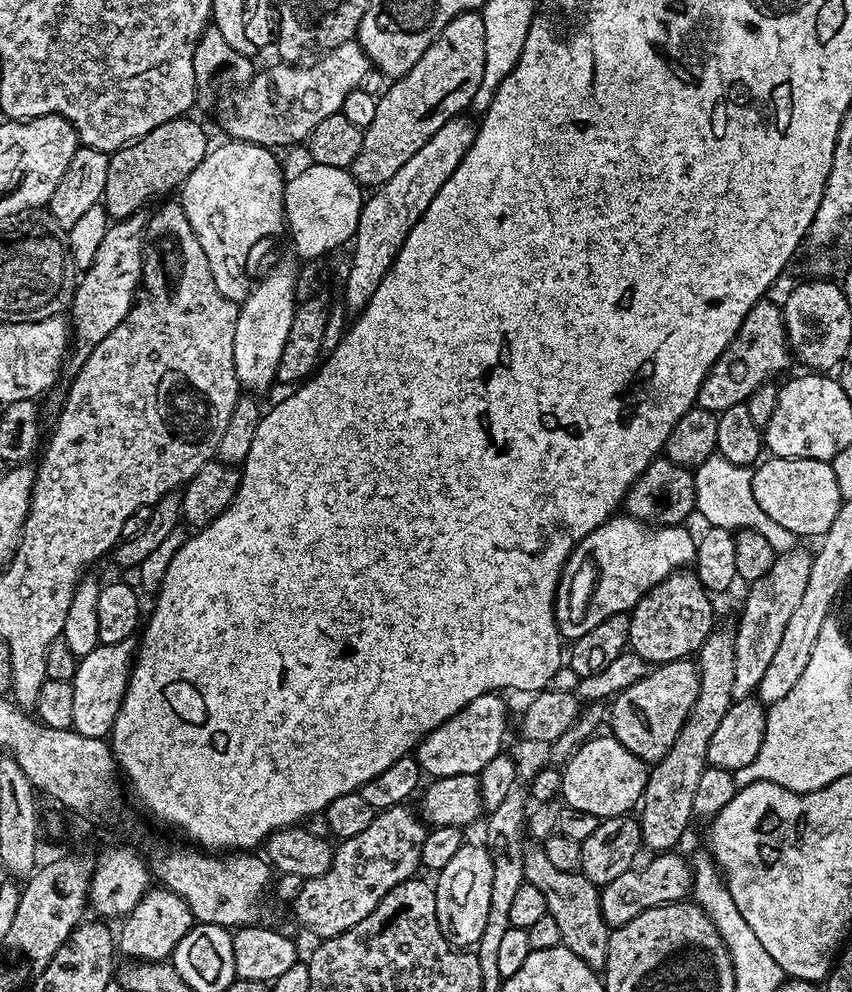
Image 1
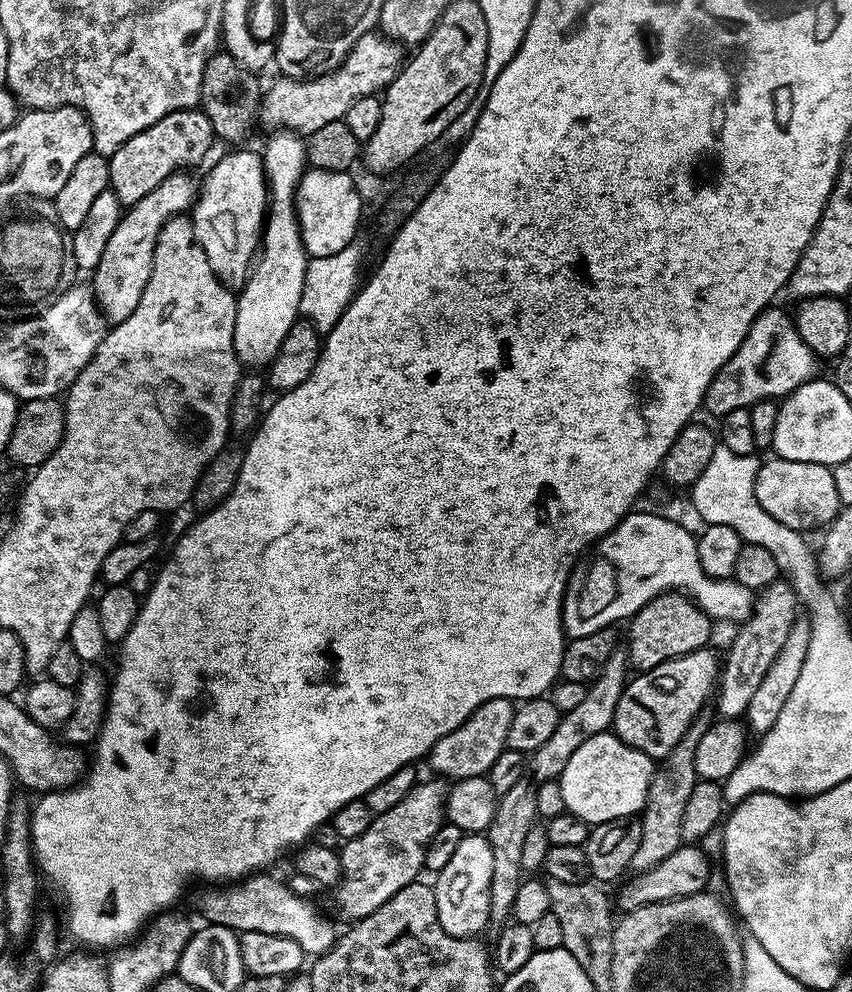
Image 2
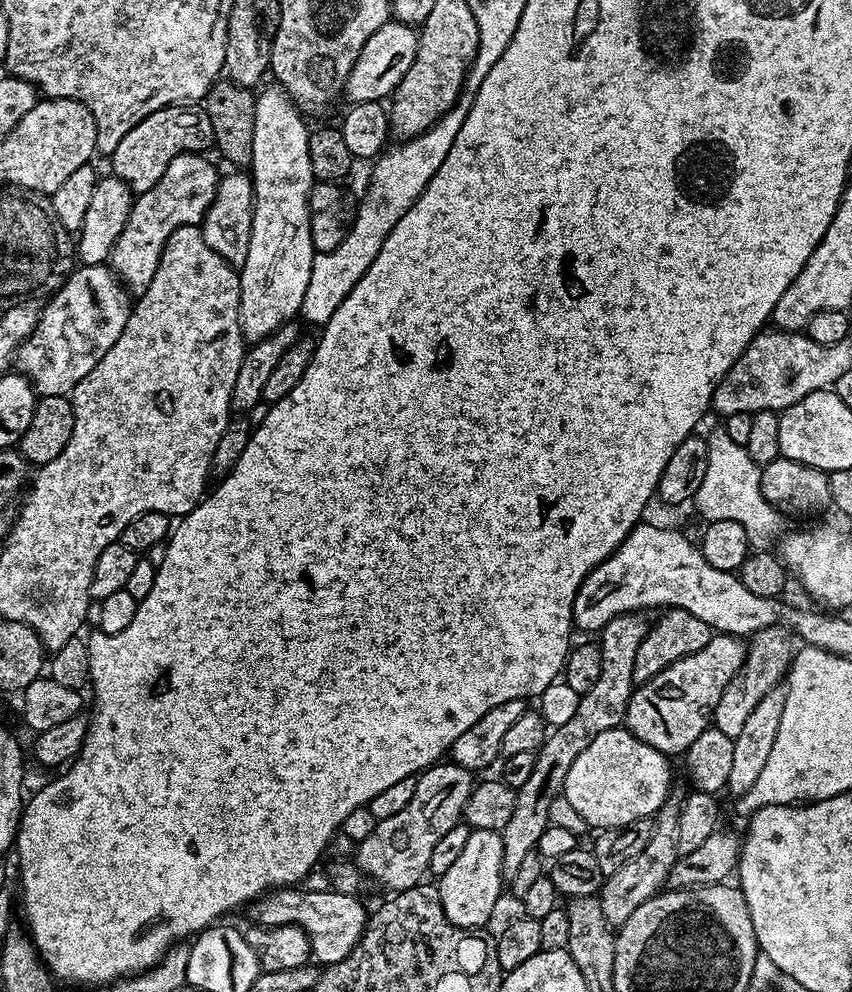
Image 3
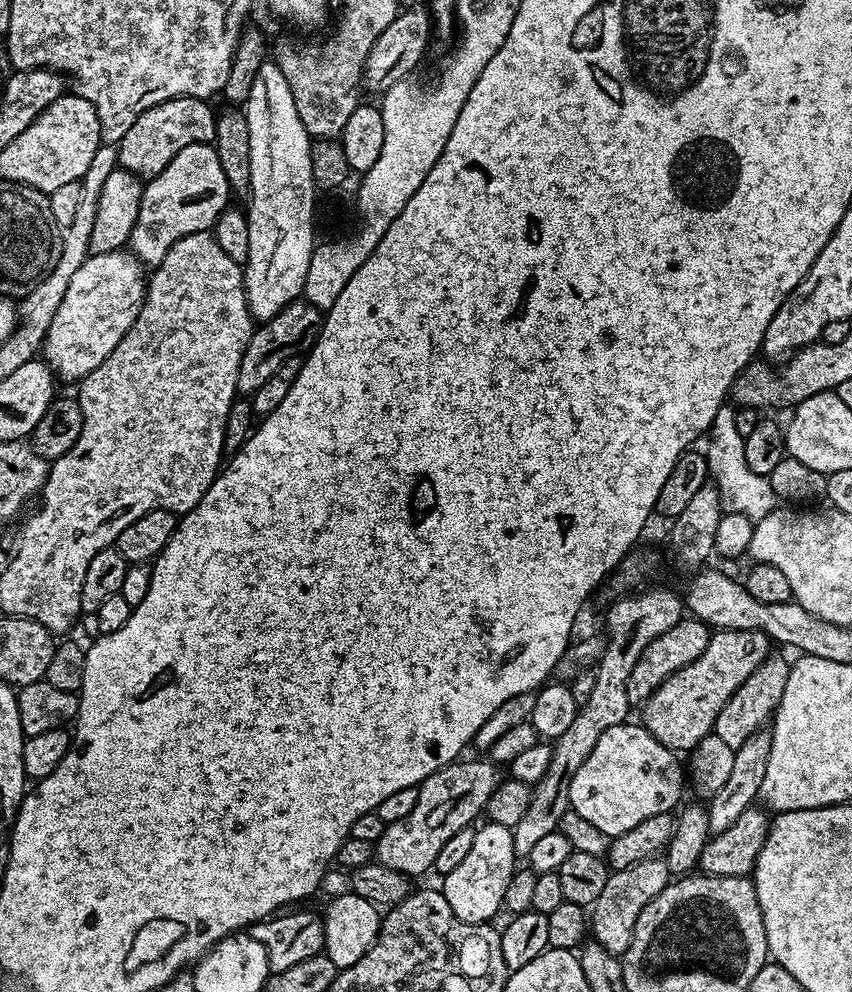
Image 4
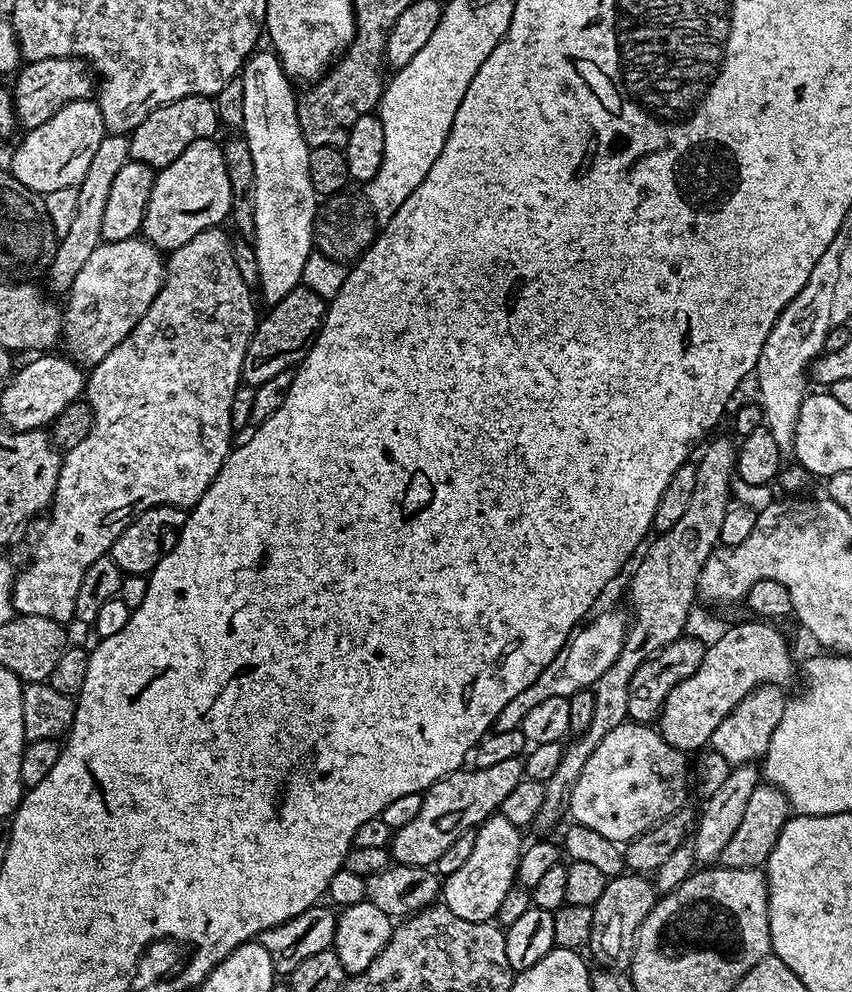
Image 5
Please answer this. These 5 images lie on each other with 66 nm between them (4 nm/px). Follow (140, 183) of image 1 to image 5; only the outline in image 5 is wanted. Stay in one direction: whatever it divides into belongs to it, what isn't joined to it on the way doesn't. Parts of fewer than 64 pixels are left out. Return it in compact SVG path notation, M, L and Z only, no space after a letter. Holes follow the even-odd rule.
M187 96L155 108L128 136L128 154L131 159L159 170L170 166L170 162L190 146L190 142L213 139L217 135L216 128L220 127L215 103L209 97Z

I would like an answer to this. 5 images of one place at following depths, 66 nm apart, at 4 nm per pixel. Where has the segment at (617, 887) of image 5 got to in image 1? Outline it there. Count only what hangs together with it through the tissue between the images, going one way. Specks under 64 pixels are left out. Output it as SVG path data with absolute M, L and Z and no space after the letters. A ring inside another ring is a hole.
M713 630L706 638L698 653L700 670L700 689L698 698L682 726L674 746L660 760L651 765L648 781L644 787L643 797L638 805L640 821L640 838L649 853L670 852L677 847L676 843L684 836L688 823L694 820L694 793L698 781L702 779L702 770L709 767L707 751L714 730L721 725L722 718L734 701L734 646L736 637L731 631Z

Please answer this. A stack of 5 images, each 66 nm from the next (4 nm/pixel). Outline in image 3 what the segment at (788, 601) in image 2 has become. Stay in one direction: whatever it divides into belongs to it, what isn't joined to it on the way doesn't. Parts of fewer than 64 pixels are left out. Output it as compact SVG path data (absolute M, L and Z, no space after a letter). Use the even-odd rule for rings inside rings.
M783 626L763 628L761 632L750 637L746 644L744 665L732 679L730 686L726 686L722 698L718 698L718 706L712 715L712 724L718 731L733 738L738 735L746 723L746 718L750 718L753 713L754 706L758 706L758 702L762 702L762 698L766 698L766 694L770 694L770 690L778 687L787 677L794 655L791 639L793 640L793 637L789 629Z

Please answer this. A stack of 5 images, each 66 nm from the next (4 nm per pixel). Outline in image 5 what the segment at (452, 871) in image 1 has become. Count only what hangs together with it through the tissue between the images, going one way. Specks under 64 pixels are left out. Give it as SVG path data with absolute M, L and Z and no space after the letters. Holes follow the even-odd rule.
M499 814L488 817L479 828L475 829L476 841L474 842L474 851L470 853L470 858L459 870L454 870L442 884L442 903L458 918L466 918L466 922L488 922L493 919L502 906L502 898L517 883L516 867L520 861L522 843L520 844L521 829L514 826L514 822L506 822L506 818Z

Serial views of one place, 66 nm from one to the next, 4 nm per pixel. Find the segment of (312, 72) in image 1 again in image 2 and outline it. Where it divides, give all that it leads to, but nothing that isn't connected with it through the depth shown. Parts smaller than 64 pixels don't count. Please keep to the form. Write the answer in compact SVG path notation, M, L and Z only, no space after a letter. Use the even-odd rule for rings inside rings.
M379 31L367 32L354 46L346 58L332 72L324 76L313 76L311 80L293 80L279 78L268 89L263 89L258 100L258 120L268 130L284 130L306 138L321 126L329 122L343 120L346 110L358 102L358 98L383 93L388 84L400 72L405 63L405 53L400 51L393 41Z

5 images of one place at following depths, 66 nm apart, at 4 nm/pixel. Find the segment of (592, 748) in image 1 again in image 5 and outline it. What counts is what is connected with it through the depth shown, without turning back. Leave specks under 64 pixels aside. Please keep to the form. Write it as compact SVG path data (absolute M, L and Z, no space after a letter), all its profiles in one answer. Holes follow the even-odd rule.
M625 722L614 726L614 730L610 730L602 742L598 742L594 754L586 758L586 766L582 766L578 782L574 782L568 811L575 823L590 826L590 830L598 830L598 834L623 846L646 829L653 828L658 821L681 811L688 792L690 796L689 757L662 739L655 727Z

